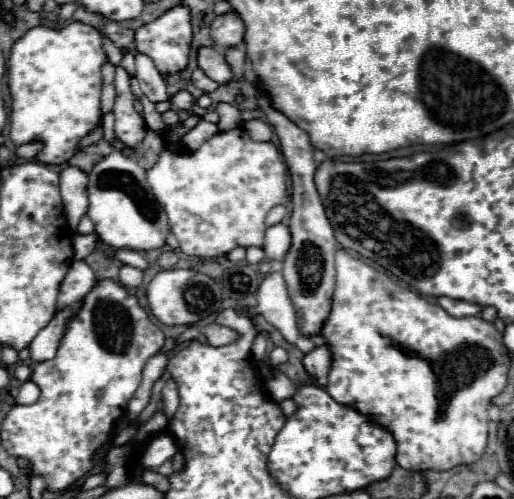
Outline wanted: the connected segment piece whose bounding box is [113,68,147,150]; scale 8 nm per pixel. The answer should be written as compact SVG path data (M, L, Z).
M123 68L115 70L115 88L117 88L117 96L115 96L115 136L119 140L123 140L129 148L139 148L143 142L143 136L147 132L143 118L137 114L133 102L135 96L131 92L131 82L129 76Z

